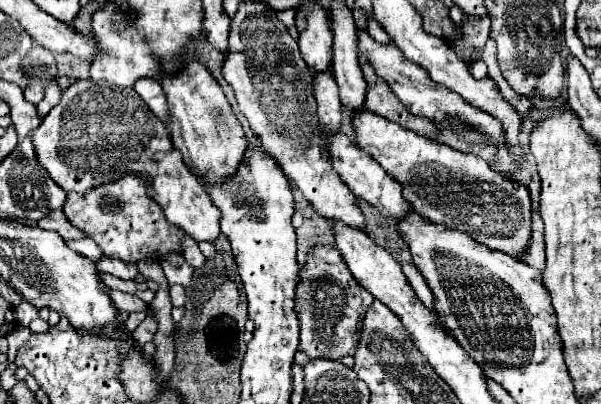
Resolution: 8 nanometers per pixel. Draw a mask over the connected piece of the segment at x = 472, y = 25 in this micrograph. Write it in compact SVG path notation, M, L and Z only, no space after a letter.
M466 16L462 22L456 22L454 18L452 22L464 30L464 38L450 42L450 46L462 60L468 60L476 48L484 48L488 34L490 34L490 18L488 16L482 16L482 18Z

